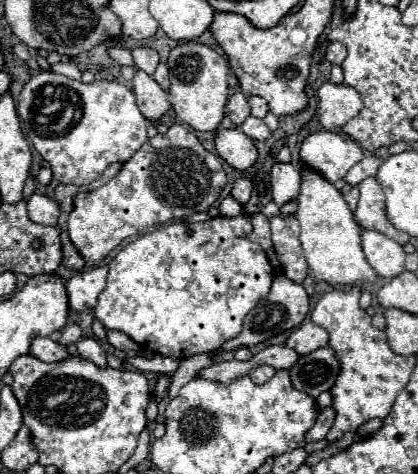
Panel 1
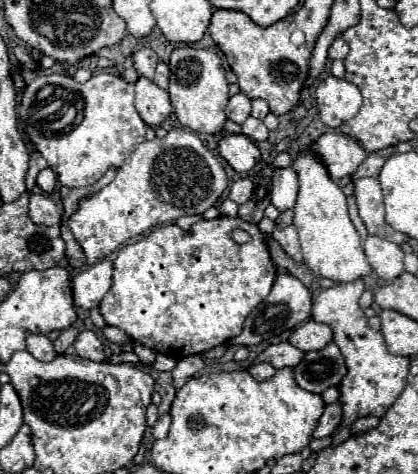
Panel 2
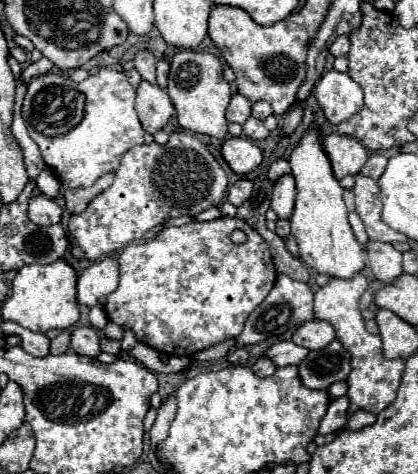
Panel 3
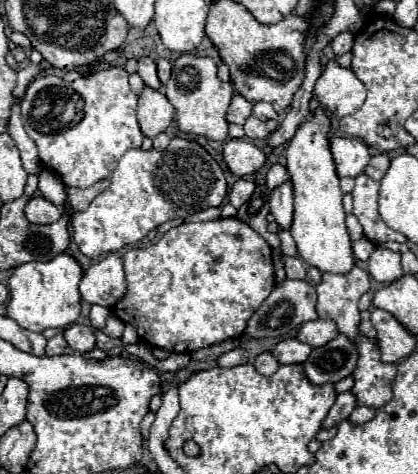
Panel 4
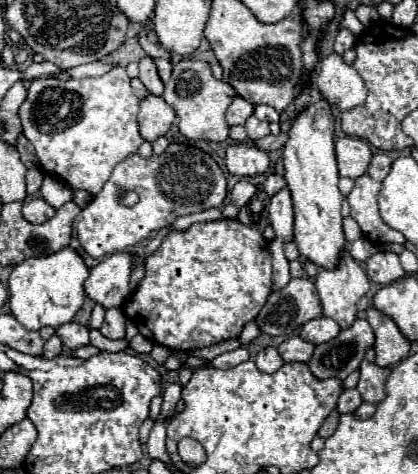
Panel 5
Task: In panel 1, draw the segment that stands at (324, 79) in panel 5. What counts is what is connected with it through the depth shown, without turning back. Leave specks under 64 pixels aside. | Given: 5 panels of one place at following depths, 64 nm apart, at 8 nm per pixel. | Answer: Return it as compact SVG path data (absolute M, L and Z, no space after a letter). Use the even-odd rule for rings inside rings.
M324 82L318 90L318 118L326 130L338 130L362 110L360 94L352 86Z

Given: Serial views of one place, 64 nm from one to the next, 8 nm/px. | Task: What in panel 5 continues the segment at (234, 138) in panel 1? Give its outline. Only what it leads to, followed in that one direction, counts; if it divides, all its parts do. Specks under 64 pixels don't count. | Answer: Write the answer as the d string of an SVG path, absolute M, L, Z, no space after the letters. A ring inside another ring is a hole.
M238 142L226 148L226 168L236 176L256 176L266 172L270 158L264 150L258 150L252 144Z

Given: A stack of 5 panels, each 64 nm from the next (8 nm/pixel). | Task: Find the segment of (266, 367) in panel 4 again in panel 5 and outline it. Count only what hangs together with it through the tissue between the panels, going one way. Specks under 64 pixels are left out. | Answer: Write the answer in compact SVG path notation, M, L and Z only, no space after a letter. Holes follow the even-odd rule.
M264 348L258 356L256 356L256 366L260 372L266 372L266 374L272 374L276 372L284 362L280 360L280 354L276 352L276 348Z

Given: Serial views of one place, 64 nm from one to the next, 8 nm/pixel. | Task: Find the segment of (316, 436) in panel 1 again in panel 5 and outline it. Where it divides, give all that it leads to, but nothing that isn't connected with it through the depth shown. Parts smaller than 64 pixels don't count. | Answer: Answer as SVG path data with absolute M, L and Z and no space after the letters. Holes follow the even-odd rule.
M352 388L352 390L344 390L344 392L340 394L338 404L336 404L336 410L338 410L340 414L350 414L350 412L354 412L360 404L362 404L362 398L360 398L360 394L356 392L356 388Z

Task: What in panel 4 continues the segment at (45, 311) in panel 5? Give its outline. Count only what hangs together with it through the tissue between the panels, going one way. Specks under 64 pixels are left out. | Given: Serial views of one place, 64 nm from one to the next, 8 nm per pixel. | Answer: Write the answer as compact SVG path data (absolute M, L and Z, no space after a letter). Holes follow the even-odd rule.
M60 254L50 262L28 262L18 266L10 278L6 316L32 332L44 332L46 328L68 328L80 316L80 276L80 264L68 254Z

